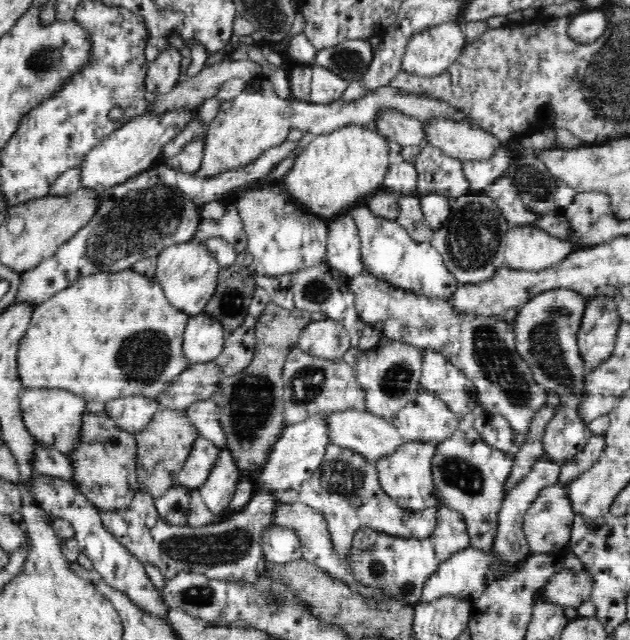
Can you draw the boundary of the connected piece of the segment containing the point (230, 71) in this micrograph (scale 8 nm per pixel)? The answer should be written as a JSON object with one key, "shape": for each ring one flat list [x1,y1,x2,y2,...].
{"shape":[[239,59,239,61,225,61,210,66,204,66,197,75,179,82,171,91,158,94,155,101,148,108,158,112,189,106,192,110,201,106,206,99,213,97,217,90,228,79,244,79,256,82,261,78,261,65,255,61]]}

